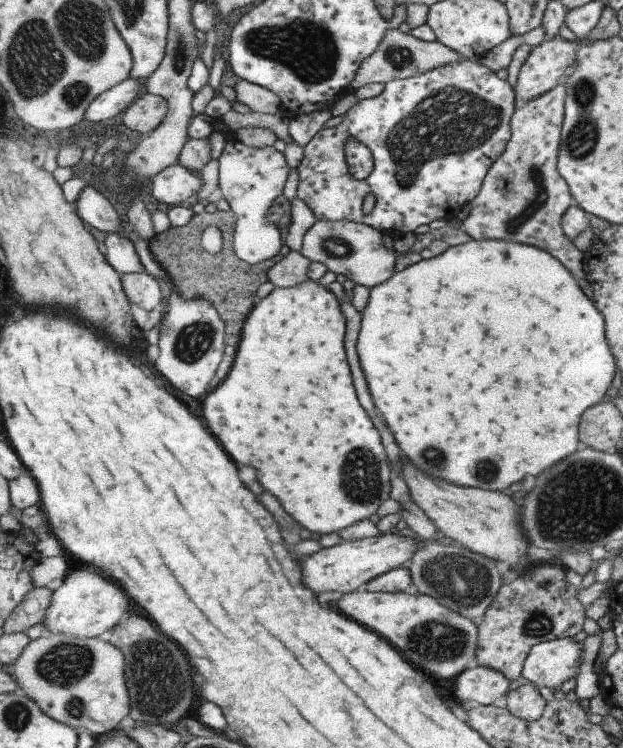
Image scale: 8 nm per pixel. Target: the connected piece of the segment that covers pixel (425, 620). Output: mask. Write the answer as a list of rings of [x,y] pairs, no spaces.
[[[363,587],[345,593],[337,606],[349,618],[361,622],[365,628],[381,634],[397,646],[413,664],[431,672],[441,680],[457,678],[469,666],[475,665],[480,645],[480,627],[463,614],[443,605],[438,597],[416,592],[376,593]]]

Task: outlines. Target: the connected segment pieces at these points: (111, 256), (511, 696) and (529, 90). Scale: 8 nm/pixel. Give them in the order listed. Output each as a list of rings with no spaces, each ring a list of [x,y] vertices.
[[[109,232],[106,234],[106,257],[115,270],[121,273],[145,273],[145,266],[137,254],[135,242],[127,232]]]
[[[528,683],[509,691],[502,703],[520,719],[535,721],[545,714],[548,702],[537,685]]]
[[[557,34],[553,40],[534,44],[533,52],[516,81],[517,106],[549,93],[576,62],[578,39],[566,40]]]

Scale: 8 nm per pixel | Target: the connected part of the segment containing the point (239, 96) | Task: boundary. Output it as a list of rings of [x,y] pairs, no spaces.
[[[240,79],[234,86],[235,101],[253,111],[270,114],[281,113],[281,98],[272,90]]]

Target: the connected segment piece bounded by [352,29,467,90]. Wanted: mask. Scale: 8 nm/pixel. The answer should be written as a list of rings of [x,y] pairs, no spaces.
[[[398,29],[389,30],[385,34],[385,38],[381,40],[375,54],[369,56],[367,60],[363,60],[359,72],[357,72],[355,80],[353,80],[352,89],[356,90],[371,83],[388,83],[397,79],[413,78],[430,70],[435,70],[439,66],[459,62],[459,60],[467,60],[467,56],[463,56],[461,52],[445,46],[442,42],[419,40],[413,34],[401,32]]]

